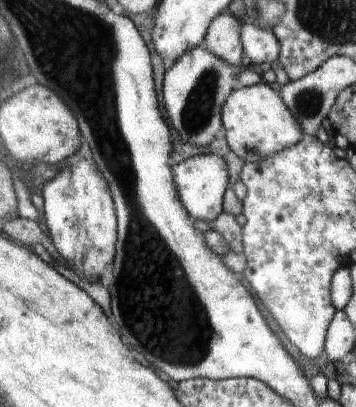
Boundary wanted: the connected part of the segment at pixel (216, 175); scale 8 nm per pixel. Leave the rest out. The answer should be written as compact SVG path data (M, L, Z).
M213 152L196 154L192 158L173 165L174 184L178 186L178 198L188 216L195 220L214 222L222 212L222 198L228 184L227 164L224 158Z

